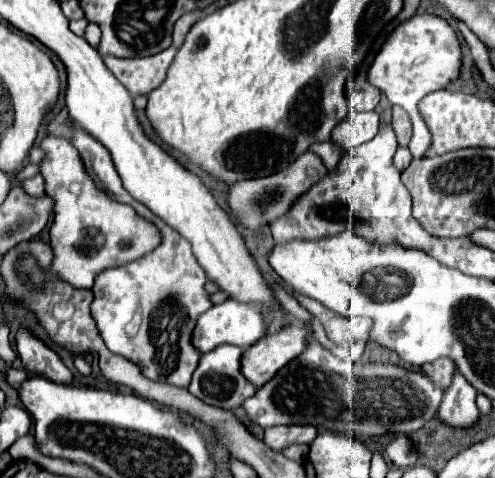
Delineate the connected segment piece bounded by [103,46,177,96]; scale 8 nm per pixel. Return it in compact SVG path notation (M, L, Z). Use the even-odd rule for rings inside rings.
M171 46L161 54L147 56L147 58L103 56L103 62L113 72L113 76L129 90L131 96L141 96L141 94L149 94L165 80L167 68L175 52L177 50Z

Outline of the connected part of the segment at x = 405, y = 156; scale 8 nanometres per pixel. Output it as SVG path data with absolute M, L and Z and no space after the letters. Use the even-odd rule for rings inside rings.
M399 148L397 154L395 154L395 158L393 158L395 168L397 170L405 170L409 166L409 162L411 162L411 152L407 148Z

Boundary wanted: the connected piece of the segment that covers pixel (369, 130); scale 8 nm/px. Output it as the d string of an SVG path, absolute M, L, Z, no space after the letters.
M351 112L331 136L331 142L339 146L343 152L357 148L363 142L369 142L379 130L377 112Z

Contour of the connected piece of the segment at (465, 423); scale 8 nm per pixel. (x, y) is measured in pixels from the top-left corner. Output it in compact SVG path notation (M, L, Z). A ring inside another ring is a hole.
M453 376L453 384L445 390L445 400L439 408L439 420L451 428L473 428L479 422L479 410L475 404L477 390L463 380Z

